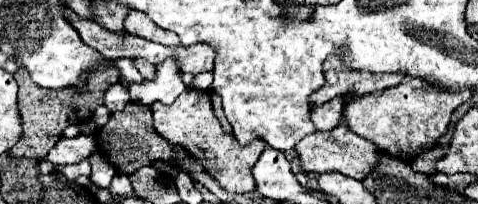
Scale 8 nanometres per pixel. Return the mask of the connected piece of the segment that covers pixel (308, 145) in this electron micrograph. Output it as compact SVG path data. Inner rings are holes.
M340 123L336 129L332 129L328 133L318 131L318 133L312 133L308 137L304 137L294 149L300 157L302 171L308 171L308 173L340 171L340 173L344 173L352 179L358 179L358 181L362 181L368 175L368 171L372 171L372 167L382 157L382 153L370 141L354 135L344 123Z

